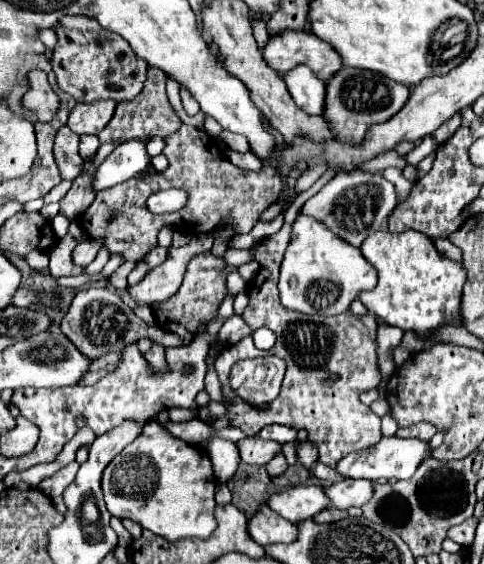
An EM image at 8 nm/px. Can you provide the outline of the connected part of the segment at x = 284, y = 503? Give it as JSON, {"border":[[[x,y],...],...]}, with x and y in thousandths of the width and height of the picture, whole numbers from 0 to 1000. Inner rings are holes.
{"border":[[[605,860],[560,878],[552,885],[552,895],[614,931],[680,899],[680,888],[659,860]]]}

